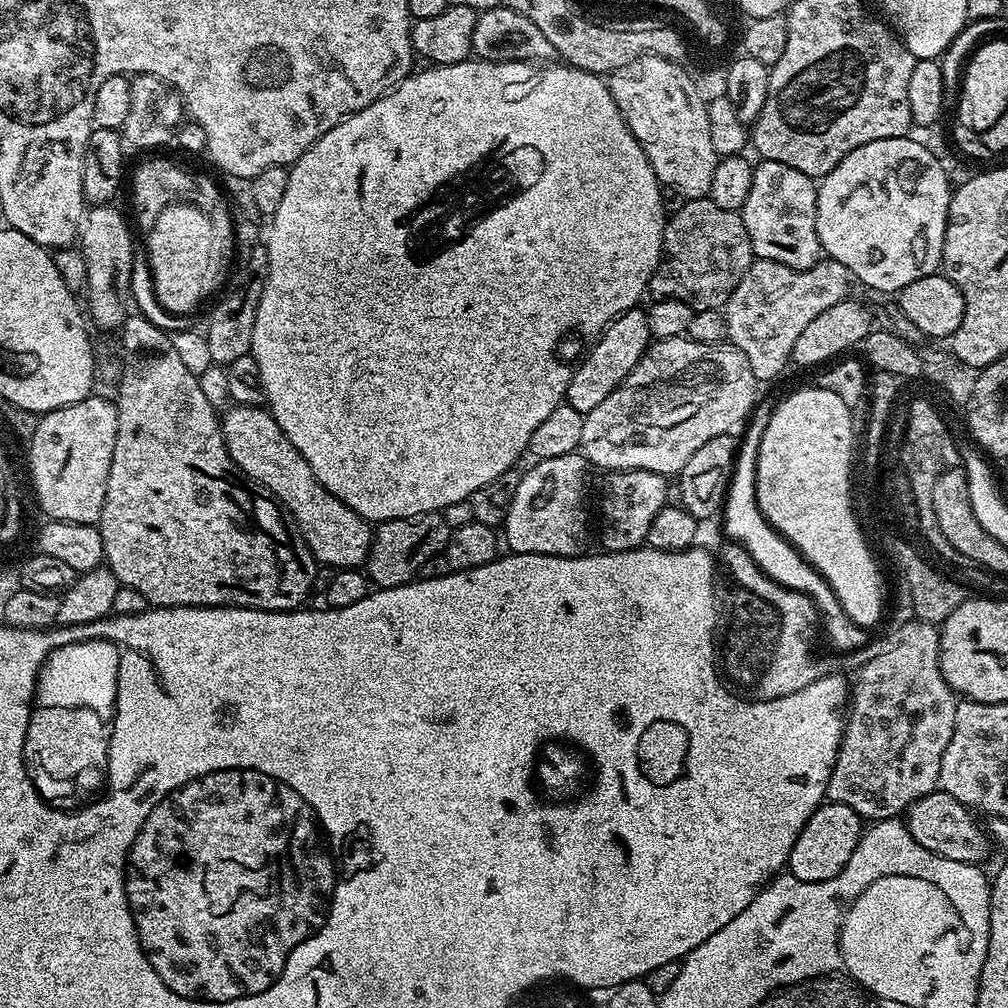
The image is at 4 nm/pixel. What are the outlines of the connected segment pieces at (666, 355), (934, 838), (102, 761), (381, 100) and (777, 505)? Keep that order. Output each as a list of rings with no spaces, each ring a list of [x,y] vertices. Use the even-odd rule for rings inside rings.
[[[684,334],[666,340],[657,340],[649,343],[644,357],[638,362],[638,366],[634,366],[634,370],[630,370],[630,374],[626,374],[624,381],[610,394],[606,394],[606,398],[602,398],[602,402],[598,402],[598,406],[594,406],[594,410],[584,413],[582,442],[579,451],[583,453],[589,464],[596,464],[600,470],[646,470],[647,472],[658,472],[665,478],[675,477],[682,470],[682,466],[686,466],[686,462],[690,462],[690,457],[696,453],[698,446],[706,446],[706,442],[710,442],[710,438],[735,433],[737,431],[735,428],[739,429],[747,421],[748,417],[752,415],[758,399],[756,387],[758,387],[758,381],[754,370],[750,370],[750,362],[747,360],[746,354],[742,354],[742,350],[738,350],[731,342],[703,344],[688,339]]]
[[[937,790],[918,798],[906,813],[906,823],[914,842],[918,846],[926,846],[934,854],[942,858],[950,858],[954,862],[966,862],[977,866],[983,865],[988,856],[990,839],[982,827],[981,821],[964,804],[958,802],[950,794]]]
[[[35,696],[31,718],[28,720],[27,734],[24,739],[24,756],[40,760],[42,766],[52,772],[52,775],[72,778],[77,773],[84,772],[87,765],[105,767],[108,760],[109,746],[112,743],[113,718],[116,715],[116,698],[110,698],[110,712],[102,716],[94,706],[88,704],[46,704],[42,696]],[[84,724],[96,736],[87,736],[80,732]],[[72,727],[74,731],[64,737],[64,728]],[[60,752],[77,752],[80,759],[77,764],[72,760],[64,760]]]
[[[469,58],[469,59],[466,59],[466,60],[463,60],[463,61],[462,61],[462,62],[454,62],[454,63],[453,63],[453,64],[437,64],[437,65],[435,65],[435,66],[428,66],[428,67],[425,67],[425,69],[426,69],[426,70],[425,70],[425,72],[419,72],[419,70],[416,70],[416,71],[413,71],[413,72],[412,72],[412,73],[411,73],[411,74],[409,74],[409,75],[408,75],[408,77],[406,77],[406,79],[405,79],[405,80],[403,80],[403,82],[401,82],[401,83],[400,83],[400,84],[397,84],[397,85],[396,85],[396,87],[395,87],[395,88],[393,88],[393,89],[392,89],[392,91],[390,91],[390,92],[386,92],[386,93],[384,93],[384,95],[382,95],[382,96],[380,96],[380,97],[378,97],[378,98],[377,98],[377,99],[376,99],[376,100],[375,100],[375,101],[374,101],[374,102],[373,102],[373,103],[372,103],[372,104],[371,104],[371,105],[370,105],[370,106],[366,106],[366,107],[365,107],[365,108],[363,108],[363,109],[362,109],[362,110],[358,110],[358,111],[357,111],[357,112],[353,112],[353,113],[352,113],[352,115],[350,115],[350,116],[345,116],[345,117],[344,117],[344,120],[343,120],[343,121],[342,121],[342,122],[338,122],[338,123],[337,123],[337,124],[336,124],[336,125],[335,125],[335,126],[333,126],[333,127],[332,127],[332,128],[331,128],[331,130],[330,130],[330,131],[329,131],[329,132],[327,132],[327,133],[326,133],[326,134],[322,134],[322,135],[321,135],[321,136],[320,136],[320,137],[319,137],[319,138],[318,138],[318,139],[316,139],[316,140],[315,140],[315,142],[314,142],[314,143],[312,143],[312,144],[311,144],[311,146],[310,146],[310,147],[308,147],[308,148],[307,148],[307,150],[305,150],[305,151],[304,151],[304,152],[303,152],[303,154],[301,154],[301,156],[299,156],[299,157],[298,157],[298,158],[297,158],[297,160],[296,160],[296,163],[295,163],[295,164],[293,164],[293,165],[291,165],[291,167],[289,167],[289,168],[288,168],[288,181],[287,181],[287,182],[286,182],[286,194],[282,194],[282,202],[278,202],[278,210],[277,210],[277,211],[276,211],[276,212],[273,212],[273,213],[271,213],[271,216],[270,216],[270,220],[272,220],[272,229],[270,229],[270,230],[269,230],[269,232],[268,232],[268,229],[267,229],[267,232],[266,232],[266,247],[267,247],[267,250],[268,250],[268,277],[267,277],[267,278],[266,278],[266,282],[265,282],[265,283],[264,283],[264,289],[263,289],[263,290],[262,290],[262,298],[258,298],[258,310],[257,310],[257,311],[256,311],[256,313],[255,313],[255,314],[254,314],[254,332],[253,332],[253,334],[252,334],[252,351],[251,351],[251,353],[250,353],[250,355],[251,355],[251,356],[252,356],[252,358],[253,358],[253,360],[254,360],[254,362],[256,362],[256,363],[257,363],[257,374],[258,374],[258,376],[259,376],[259,382],[260,382],[260,388],[261,388],[261,390],[262,390],[262,392],[263,392],[263,399],[264,399],[264,400],[265,400],[265,401],[266,401],[266,405],[267,405],[267,404],[268,404],[268,408],[267,408],[267,411],[268,411],[268,412],[269,412],[269,413],[270,413],[270,414],[271,414],[271,415],[272,415],[272,417],[273,417],[273,418],[274,418],[274,422],[278,422],[278,426],[279,426],[279,427],[280,427],[280,429],[281,429],[281,430],[282,430],[282,434],[286,434],[286,438],[290,438],[290,446],[294,446],[294,450],[298,450],[298,454],[299,454],[299,455],[300,455],[300,456],[301,456],[301,457],[302,457],[302,458],[306,458],[306,462],[307,462],[307,463],[308,463],[308,465],[309,465],[309,466],[310,466],[310,470],[314,470],[314,478],[318,478],[318,482],[322,482],[322,486],[324,486],[324,487],[325,487],[325,488],[326,488],[326,490],[330,490],[330,494],[334,494],[334,498],[338,498],[338,499],[339,499],[339,500],[341,500],[341,501],[342,501],[342,502],[346,502],[346,506],[350,506],[350,510],[354,510],[354,511],[355,511],[355,512],[356,512],[356,513],[358,513],[358,514],[359,514],[359,516],[361,516],[361,517],[362,517],[362,519],[363,519],[363,520],[367,520],[367,521],[369,521],[369,522],[387,522],[387,521],[389,521],[389,520],[397,520],[397,519],[398,519],[398,518],[414,518],[414,517],[415,517],[415,516],[417,516],[417,515],[418,515],[418,514],[426,514],[426,513],[427,513],[427,512],[440,512],[440,511],[441,511],[441,510],[445,510],[445,509],[446,509],[446,508],[448,508],[448,507],[449,507],[449,506],[451,506],[451,505],[452,505],[452,504],[454,504],[454,503],[460,503],[460,502],[462,502],[462,501],[463,501],[463,500],[467,500],[467,499],[469,499],[469,498],[471,498],[471,496],[473,496],[473,495],[474,495],[474,493],[475,493],[475,492],[477,492],[477,490],[478,490],[478,489],[480,489],[480,488],[481,488],[481,487],[482,487],[482,486],[486,486],[486,482],[494,482],[494,478],[498,478],[498,474],[502,474],[502,473],[503,473],[503,472],[505,472],[505,471],[506,471],[506,470],[510,470],[510,469],[511,469],[511,468],[515,468],[515,466],[516,466],[516,459],[517,459],[517,458],[518,458],[518,454],[521,454],[521,452],[522,452],[522,451],[524,451],[524,450],[526,450],[526,449],[527,449],[527,448],[528,448],[528,443],[529,443],[529,442],[530,442],[530,434],[534,434],[534,430],[538,430],[538,422],[543,422],[543,420],[544,420],[544,419],[545,419],[545,418],[547,418],[547,417],[548,417],[548,415],[549,415],[549,414],[551,414],[551,413],[552,413],[552,412],[553,412],[553,410],[554,410],[554,409],[555,409],[555,408],[557,408],[557,407],[558,407],[558,405],[559,405],[559,404],[562,404],[562,403],[565,403],[565,400],[566,400],[566,397],[567,397],[567,394],[568,394],[568,383],[569,383],[569,382],[570,382],[570,378],[571,378],[571,377],[572,377],[572,374],[573,374],[573,369],[572,369],[572,368],[571,368],[571,367],[569,367],[569,368],[567,368],[567,366],[566,366],[566,365],[564,365],[564,364],[563,364],[563,362],[562,362],[562,361],[560,361],[560,360],[559,360],[559,358],[558,358],[558,357],[556,357],[556,347],[558,347],[558,346],[559,346],[559,344],[560,344],[560,339],[562,339],[562,338],[563,338],[563,336],[564,336],[564,335],[566,335],[566,334],[567,334],[567,332],[572,332],[572,331],[576,331],[576,332],[592,332],[592,333],[591,333],[591,334],[596,334],[596,333],[599,333],[599,332],[600,332],[600,331],[601,331],[601,330],[603,330],[603,329],[605,329],[605,328],[607,328],[607,327],[608,327],[608,325],[609,325],[609,324],[611,324],[611,323],[612,323],[612,321],[613,321],[613,320],[615,320],[615,319],[616,319],[616,317],[618,317],[618,316],[620,316],[620,315],[622,315],[622,313],[623,313],[623,312],[629,312],[629,310],[631,310],[631,309],[632,309],[632,308],[634,308],[634,307],[637,307],[637,305],[639,305],[639,304],[640,304],[640,303],[641,303],[641,301],[640,301],[640,299],[642,299],[642,298],[643,298],[643,296],[646,296],[646,293],[647,293],[647,292],[648,292],[648,283],[649,283],[649,282],[650,282],[650,278],[651,278],[651,277],[652,277],[652,275],[653,275],[653,274],[654,274],[654,270],[655,270],[655,269],[656,269],[656,268],[657,268],[657,267],[658,267],[658,265],[659,265],[659,264],[660,264],[660,262],[661,262],[661,259],[662,259],[662,257],[663,257],[663,255],[664,255],[664,226],[665,226],[665,223],[666,223],[666,211],[665,211],[665,212],[664,212],[664,196],[663,196],[663,194],[664,194],[664,195],[665,195],[665,193],[664,193],[664,192],[663,192],[663,191],[662,191],[662,185],[661,185],[661,183],[660,183],[660,179],[658,179],[658,177],[657,177],[657,176],[656,176],[656,175],[655,175],[655,174],[654,174],[654,170],[653,170],[653,169],[652,169],[652,167],[651,167],[651,166],[650,166],[650,162],[649,162],[649,161],[648,161],[648,159],[647,159],[647,158],[646,158],[646,154],[645,154],[645,153],[644,153],[644,151],[643,151],[643,150],[642,150],[642,146],[641,146],[641,145],[640,145],[640,144],[639,144],[639,143],[638,143],[638,141],[636,141],[636,139],[635,139],[635,138],[634,138],[634,134],[633,134],[633,133],[632,133],[632,132],[631,132],[631,131],[630,131],[630,130],[629,130],[629,128],[628,128],[628,124],[627,124],[627,123],[626,123],[626,121],[624,121],[624,119],[623,119],[623,118],[622,118],[622,114],[621,114],[621,113],[620,113],[620,111],[619,111],[619,110],[618,110],[618,106],[617,106],[617,105],[616,105],[616,103],[615,103],[615,102],[614,102],[614,98],[613,98],[613,97],[612,97],[612,95],[611,95],[611,94],[610,94],[610,90],[609,90],[609,89],[608,89],[608,85],[607,85],[607,83],[605,83],[605,81],[604,81],[604,80],[603,80],[603,79],[601,79],[601,77],[600,77],[600,76],[599,76],[599,75],[597,75],[597,73],[594,73],[594,72],[583,72],[583,70],[581,70],[581,68],[573,68],[573,67],[572,67],[572,65],[571,65],[571,64],[565,64],[565,63],[563,63],[563,62],[533,62],[533,61],[531,61],[531,60],[481,60],[481,59],[479,59],[479,58]]]
[[[819,386],[813,388],[800,388],[797,392],[792,392],[788,397],[781,399],[777,403],[774,414],[770,418],[770,422],[766,426],[766,430],[760,439],[760,449],[758,450],[758,458],[756,459],[756,501],[762,510],[762,514],[768,521],[789,540],[795,548],[801,552],[813,566],[821,572],[828,584],[834,590],[834,594],[840,599],[840,605],[844,608],[844,615],[849,616],[852,623],[865,629],[871,629],[871,624],[879,625],[881,623],[878,613],[881,606],[881,580],[877,575],[876,567],[873,567],[872,559],[865,551],[864,543],[858,538],[857,525],[854,520],[854,514],[851,512],[851,498],[847,495],[848,492],[848,450],[854,444],[852,431],[854,425],[852,422],[853,409],[846,406],[846,402],[842,402],[842,398],[838,398],[838,394],[833,394],[832,391],[826,390]]]

